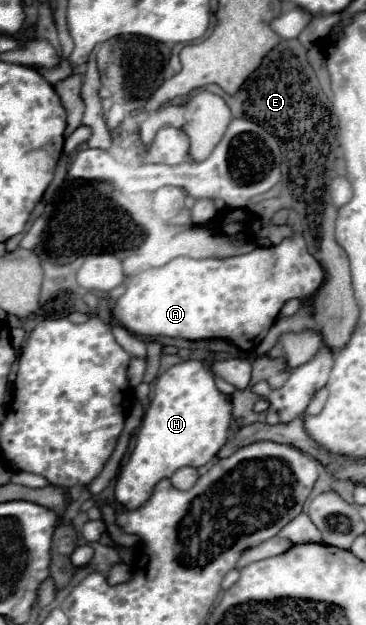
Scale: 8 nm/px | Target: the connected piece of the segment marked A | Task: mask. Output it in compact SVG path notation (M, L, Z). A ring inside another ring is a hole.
M292 233L292 237L282 239L278 245L256 247L246 255L224 259L176 257L161 265L158 269L148 269L128 279L126 293L116 301L114 307L114 317L118 319L118 323L134 335L164 335L188 341L226 339L242 351L252 351L268 335L286 301L298 299L300 303L306 303L318 291L318 285L322 285L320 265L318 261L314 261L314 255L310 255L310 251L306 249L302 233Z

